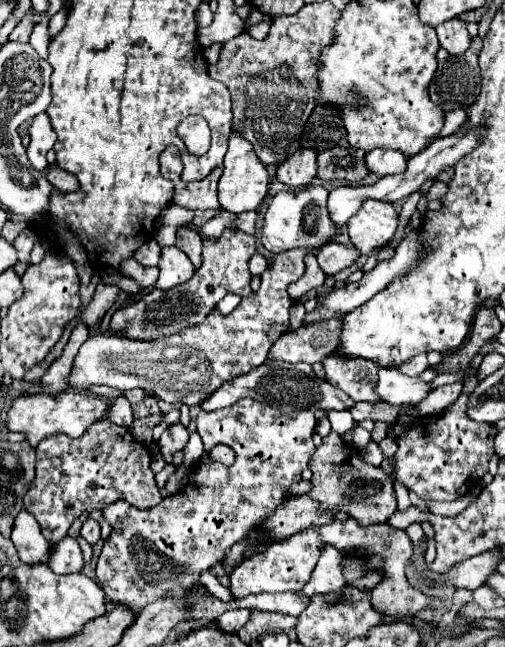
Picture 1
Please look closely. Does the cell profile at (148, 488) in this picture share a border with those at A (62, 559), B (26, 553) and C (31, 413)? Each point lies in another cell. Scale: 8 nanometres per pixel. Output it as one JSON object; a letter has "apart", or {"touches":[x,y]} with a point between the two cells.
{"A":{"touches":[60,540]},"B":{"touches":[38,524]},"C":{"touches":[68,435]}}

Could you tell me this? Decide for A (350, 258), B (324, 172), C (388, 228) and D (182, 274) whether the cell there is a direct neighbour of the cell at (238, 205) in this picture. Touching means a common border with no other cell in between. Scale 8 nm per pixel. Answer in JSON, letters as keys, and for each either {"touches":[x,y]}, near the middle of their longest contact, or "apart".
{"A":"apart","B":"apart","C":"apart","D":"apart"}

